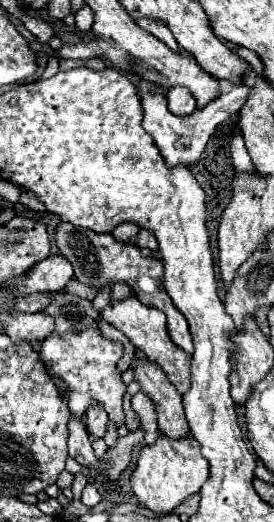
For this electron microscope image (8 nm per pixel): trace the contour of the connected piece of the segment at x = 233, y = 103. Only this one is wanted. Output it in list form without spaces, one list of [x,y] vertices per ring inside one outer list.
[[[139,81],[137,89],[139,89],[139,97],[141,97],[141,105],[143,105],[143,129],[153,137],[155,145],[159,147],[167,167],[191,167],[193,163],[197,163],[211,139],[211,135],[215,133],[217,125],[221,125],[223,121],[227,121],[229,117],[237,115],[241,111],[241,107],[245,105],[245,99],[249,97],[251,89],[249,85],[235,85],[229,93],[219,95],[213,103],[209,103],[205,109],[197,109],[195,113],[187,115],[187,117],[177,117],[167,109],[167,101],[163,95],[153,95],[151,89],[155,85],[147,83],[147,81]]]

